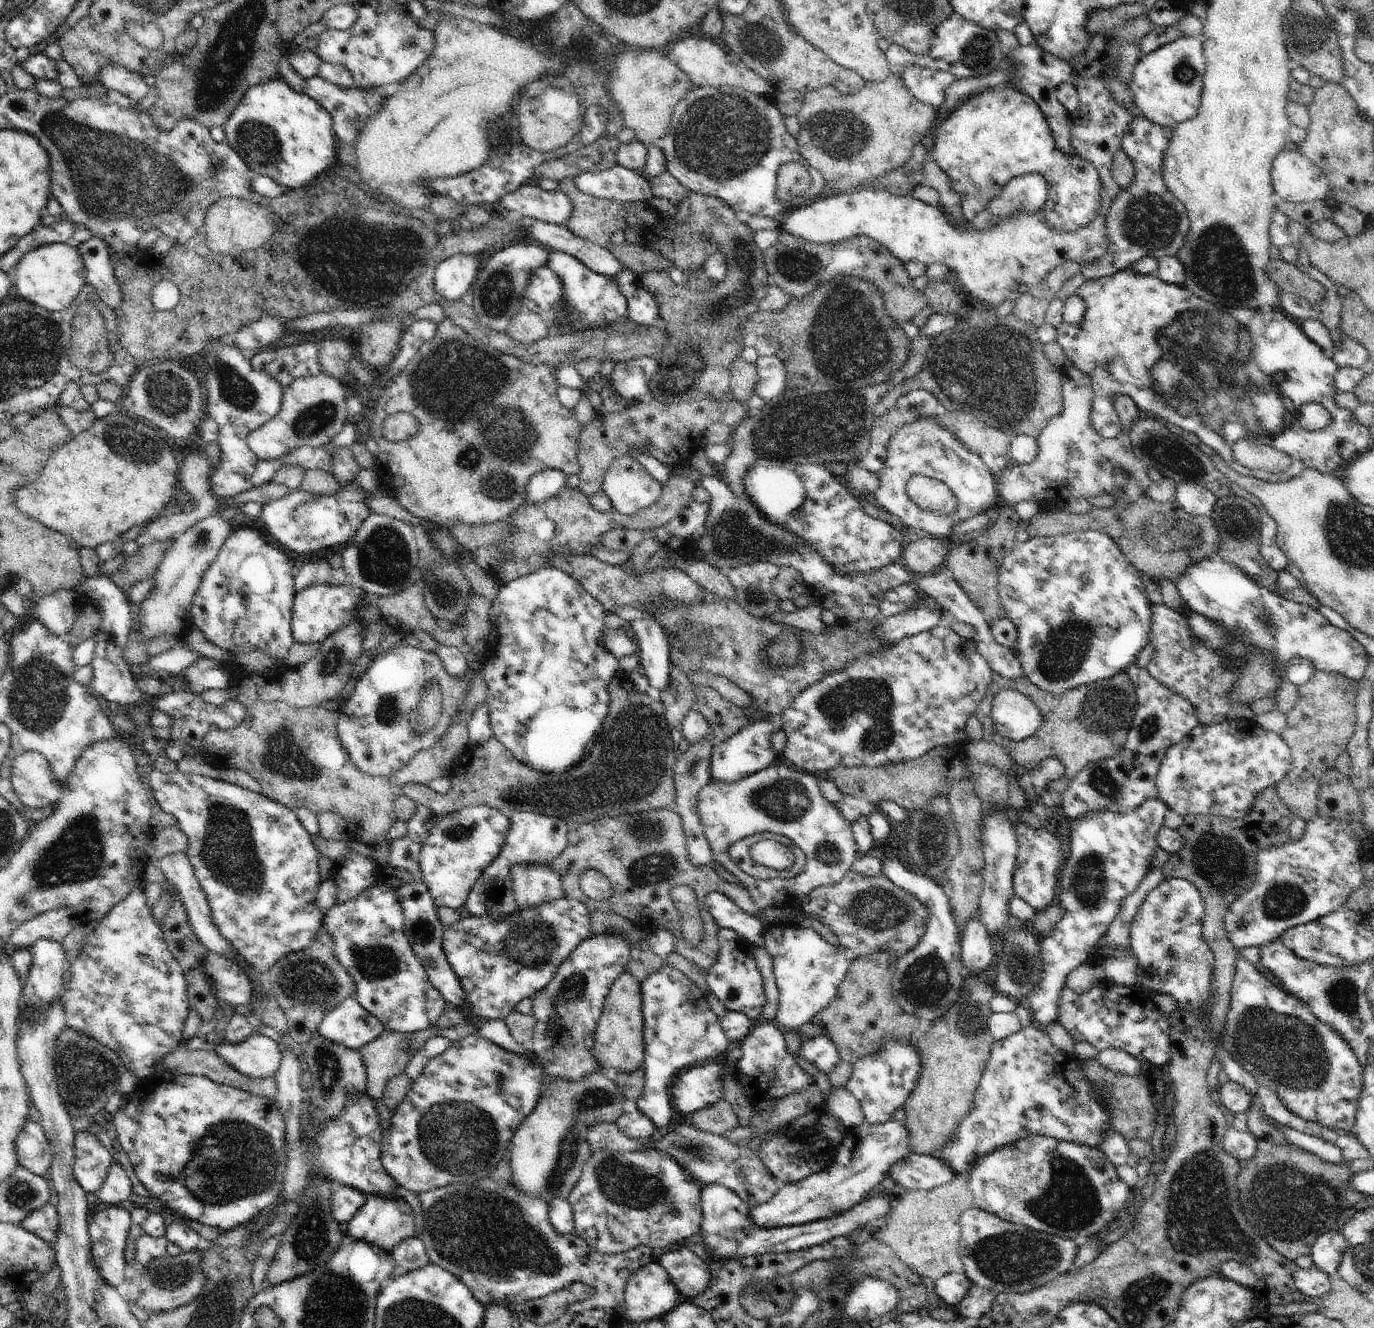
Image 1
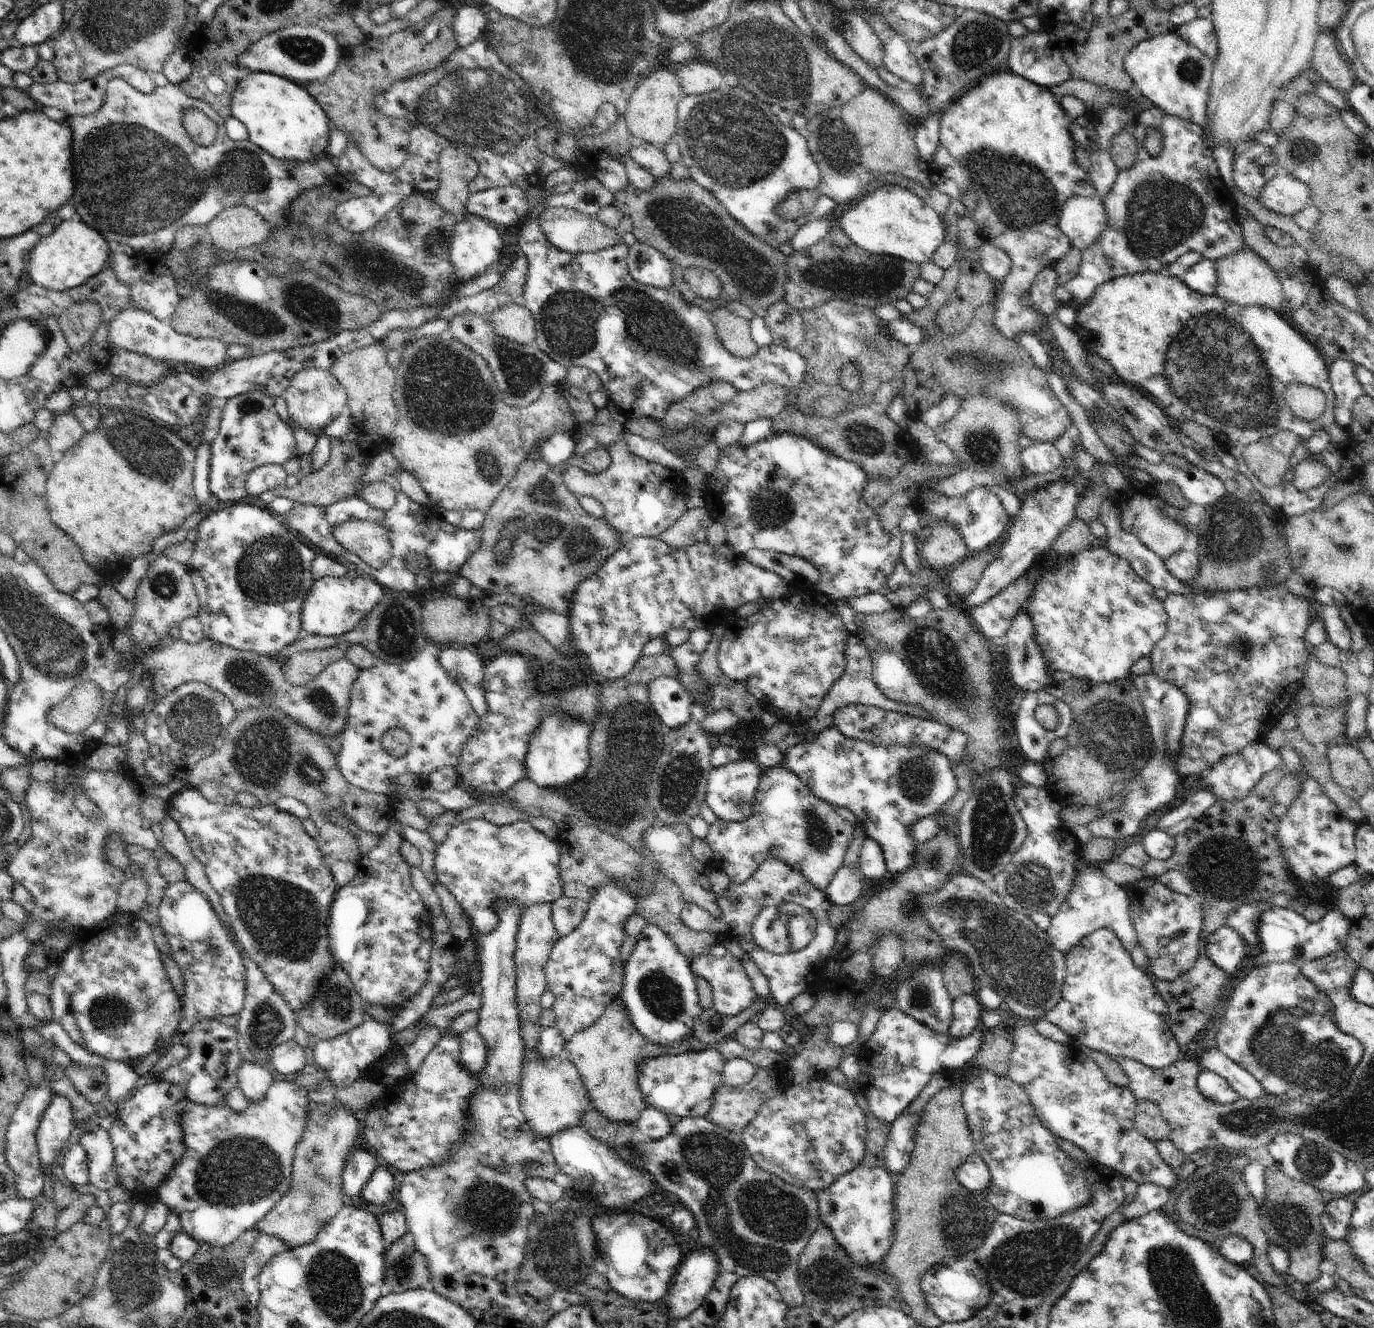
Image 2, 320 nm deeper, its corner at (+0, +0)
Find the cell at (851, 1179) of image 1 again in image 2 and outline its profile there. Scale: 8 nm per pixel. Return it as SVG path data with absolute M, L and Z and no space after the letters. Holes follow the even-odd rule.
M858 1164L854 1170L834 1180L824 1190L816 1192L818 1196L818 1214L821 1222L831 1228L840 1247L848 1252L854 1264L858 1266L875 1266L887 1258L894 1243L896 1233L895 1216L895 1179L885 1167L879 1168Z

